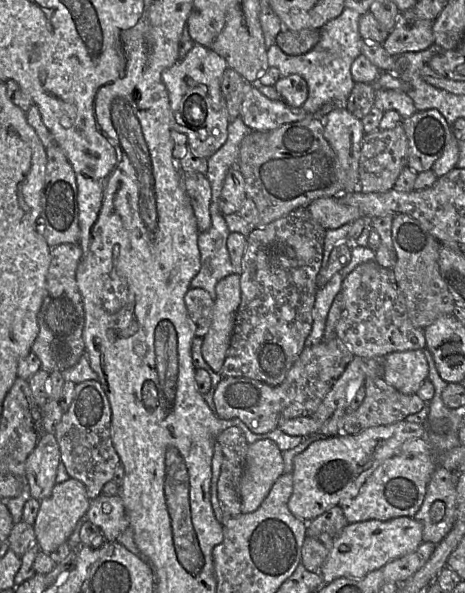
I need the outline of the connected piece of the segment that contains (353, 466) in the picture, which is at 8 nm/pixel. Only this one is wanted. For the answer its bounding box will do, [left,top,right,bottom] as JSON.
[288,421,426,523]

